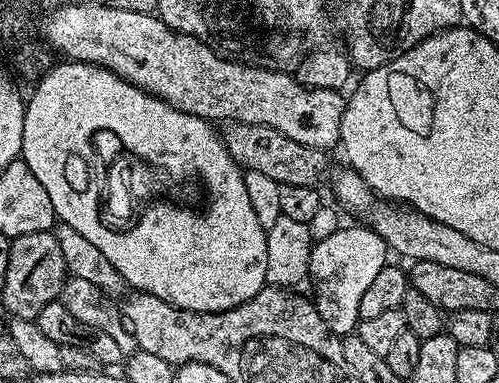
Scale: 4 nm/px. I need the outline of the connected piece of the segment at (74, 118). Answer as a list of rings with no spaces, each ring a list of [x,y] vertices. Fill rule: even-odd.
[[[61,60],[61,63],[59,63],[59,64],[58,64],[58,66],[57,66],[57,67],[55,67],[55,68],[54,68],[54,70],[49,70],[49,71],[48,71],[48,70],[49,70],[49,69],[46,69],[46,70],[45,70],[45,71],[44,71],[44,73],[42,73],[42,74],[41,74],[41,75],[40,75],[40,78],[39,78],[39,81],[41,81],[41,83],[39,83],[39,84],[38,84],[38,86],[37,86],[37,87],[35,87],[35,88],[34,88],[34,90],[33,90],[33,95],[31,95],[31,96],[30,96],[30,95],[28,95],[28,98],[27,98],[27,101],[26,101],[26,103],[25,103],[25,119],[24,119],[24,120],[23,120],[23,144],[22,144],[22,145],[21,145],[21,158],[22,158],[22,159],[23,159],[23,160],[24,160],[24,162],[25,162],[25,163],[26,163],[26,164],[27,164],[27,168],[31,168],[31,172],[35,172],[35,176],[36,176],[36,177],[37,177],[37,179],[39,179],[39,184],[43,184],[43,188],[47,188],[47,196],[51,196],[51,204],[52,204],[52,205],[53,205],[53,211],[55,211],[55,212],[56,212],[56,214],[57,214],[57,216],[58,216],[58,219],[60,219],[60,221],[61,221],[61,222],[62,222],[62,223],[64,223],[64,225],[66,225],[66,226],[70,226],[70,227],[71,227],[71,228],[75,228],[75,232],[79,232],[79,233],[81,233],[81,235],[82,235],[82,236],[84,236],[84,238],[85,238],[85,239],[86,239],[86,240],[91,240],[91,244],[95,244],[95,248],[99,248],[99,252],[103,252],[103,256],[107,256],[107,260],[111,260],[111,264],[112,264],[112,265],[113,265],[113,267],[114,267],[114,268],[115,268],[115,272],[119,272],[119,276],[123,276],[123,280],[124,280],[124,281],[125,281],[125,283],[127,283],[127,284],[128,284],[128,285],[129,285],[129,286],[130,286],[130,287],[132,287],[132,289],[133,289],[133,290],[134,290],[134,291],[137,291],[137,292],[140,292],[140,293],[142,293],[142,294],[150,294],[150,295],[151,295],[151,296],[159,296],[159,300],[167,300],[167,301],[168,301],[168,302],[171,302],[171,303],[173,303],[173,305],[175,305],[175,306],[178,306],[178,307],[179,307],[179,308],[183,308],[183,309],[184,309],[184,310],[190,310],[190,311],[191,311],[191,312],[195,312],[195,313],[196,313],[196,314],[214,314],[214,313],[215,313],[215,312],[223,312],[223,311],[224,311],[224,310],[233,310],[233,309],[234,309],[234,308],[236,308],[236,307],[237,307],[237,306],[238,306],[238,305],[239,305],[239,304],[243,304],[243,303],[244,303],[244,302],[246,302],[246,301],[247,301],[247,300],[251,300],[251,299],[252,299],[252,298],[253,298],[253,297],[255,297],[255,296],[256,296],[256,295],[257,295],[257,294],[258,294],[258,292],[260,292],[260,290],[264,290],[264,289],[265,289],[265,287],[266,287],[266,285],[267,285],[267,283],[266,283],[266,280],[265,280],[265,277],[266,277],[266,276],[267,276],[267,240],[266,240],[266,239],[265,239],[265,232],[266,232],[266,230],[264,230],[264,229],[263,229],[263,227],[261,227],[261,225],[260,225],[260,224],[259,224],[259,220],[258,220],[258,219],[256,219],[256,217],[255,217],[255,211],[253,211],[253,210],[252,210],[252,209],[251,209],[251,200],[250,200],[250,199],[248,199],[248,197],[247,197],[247,184],[246,184],[246,183],[245,183],[245,175],[244,175],[244,173],[243,173],[243,171],[242,171],[242,169],[241,169],[241,167],[240,167],[240,166],[238,166],[238,164],[237,164],[237,162],[236,162],[236,160],[234,160],[234,158],[230,158],[230,157],[226,157],[226,158],[225,158],[225,159],[224,159],[224,161],[225,161],[225,168],[215,168],[215,169],[213,169],[213,170],[212,170],[212,169],[210,169],[210,168],[209,168],[209,166],[210,166],[210,164],[211,164],[211,154],[215,154],[215,153],[217,153],[217,152],[218,152],[218,154],[221,154],[221,153],[224,153],[224,151],[225,151],[225,144],[224,144],[224,141],[223,141],[223,138],[222,138],[222,135],[221,135],[221,134],[220,134],[220,133],[218,133],[218,134],[216,134],[216,132],[215,132],[215,131],[213,131],[213,130],[212,130],[212,128],[211,128],[211,127],[209,127],[209,126],[212,126],[212,125],[210,125],[210,123],[209,123],[209,122],[208,122],[208,121],[206,121],[206,119],[204,119],[204,118],[200,118],[200,117],[199,117],[199,116],[195,116],[195,115],[194,115],[194,114],[188,114],[188,113],[187,113],[187,112],[183,112],[183,111],[182,111],[182,110],[175,110],[175,109],[173,109],[173,107],[171,107],[171,106],[169,106],[169,105],[167,105],[167,104],[166,104],[166,102],[164,102],[164,101],[163,101],[163,100],[162,100],[162,99],[161,99],[161,98],[156,98],[156,96],[155,96],[155,95],[153,95],[153,94],[149,94],[149,93],[147,93],[147,92],[146,92],[146,90],[141,90],[141,89],[140,89],[140,88],[139,88],[139,87],[137,87],[137,86],[132,86],[132,85],[131,85],[131,84],[130,84],[130,83],[129,83],[129,82],[128,82],[128,81],[127,81],[127,80],[123,80],[123,79],[122,79],[122,78],[120,78],[120,76],[119,76],[119,75],[118,75],[118,74],[112,74],[112,72],[111,72],[111,71],[110,71],[110,70],[105,70],[105,69],[104,69],[104,68],[103,68],[103,67],[102,67],[102,66],[92,66],[92,65],[91,65],[91,63],[90,63],[90,62],[74,62],[74,61],[72,61],[72,60]],[[176,164],[179,164],[179,178],[183,178],[183,172],[187,172],[187,178],[189,178],[189,174],[190,174],[190,173],[191,173],[191,172],[192,172],[192,171],[193,171],[193,170],[195,170],[195,177],[196,177],[196,178],[201,178],[201,177],[203,177],[203,176],[204,176],[204,174],[206,174],[206,171],[205,171],[205,170],[207,170],[207,169],[210,169],[210,170],[209,170],[209,171],[208,171],[208,176],[209,176],[209,179],[210,179],[210,180],[211,180],[211,193],[209,193],[209,198],[213,198],[213,210],[209,210],[209,214],[205,214],[205,218],[196,218],[196,216],[193,216],[193,212],[199,212],[199,210],[195,210],[195,206],[193,206],[193,204],[195,204],[195,200],[197,200],[197,204],[199,204],[199,202],[201,202],[201,196],[203,196],[203,194],[183,194],[183,192],[181,192],[181,190],[179,190],[179,202],[187,202],[187,204],[189,204],[189,215],[188,215],[188,214],[184,214],[184,212],[185,212],[185,204],[177,204],[177,200],[167,200],[167,194],[165,194],[165,190],[171,190],[171,186],[165,186],[165,168],[169,168],[169,169],[172,169],[172,168],[175,168],[175,165],[176,165]],[[136,178],[138,178],[138,182],[137,182],[137,186],[138,186],[138,188],[139,188],[139,189],[141,189],[141,190],[145,190],[145,194],[146,194],[146,196],[147,196],[147,197],[149,197],[149,202],[150,202],[150,204],[151,204],[151,205],[153,205],[153,206],[149,206],[149,207],[147,207],[147,208],[146,208],[146,210],[145,210],[145,211],[143,211],[143,212],[142,212],[142,214],[141,214],[141,219],[139,219],[139,220],[138,220],[138,222],[137,222],[137,223],[135,223],[135,224],[134,224],[134,226],[133,226],[133,218],[132,218],[132,216],[131,216],[131,215],[129,215],[129,214],[128,214],[128,212],[127,212],[127,211],[125,211],[125,210],[120,210],[120,208],[119,208],[119,207],[117,207],[117,206],[125,206],[125,205],[127,205],[127,204],[128,204],[128,202],[129,202],[129,197],[131,197],[131,196],[132,196],[132,194],[133,194],[133,190],[132,190],[132,188],[131,188],[131,187],[129,187],[129,182],[133,182],[133,181],[135,181],[135,180],[136,180]]]

